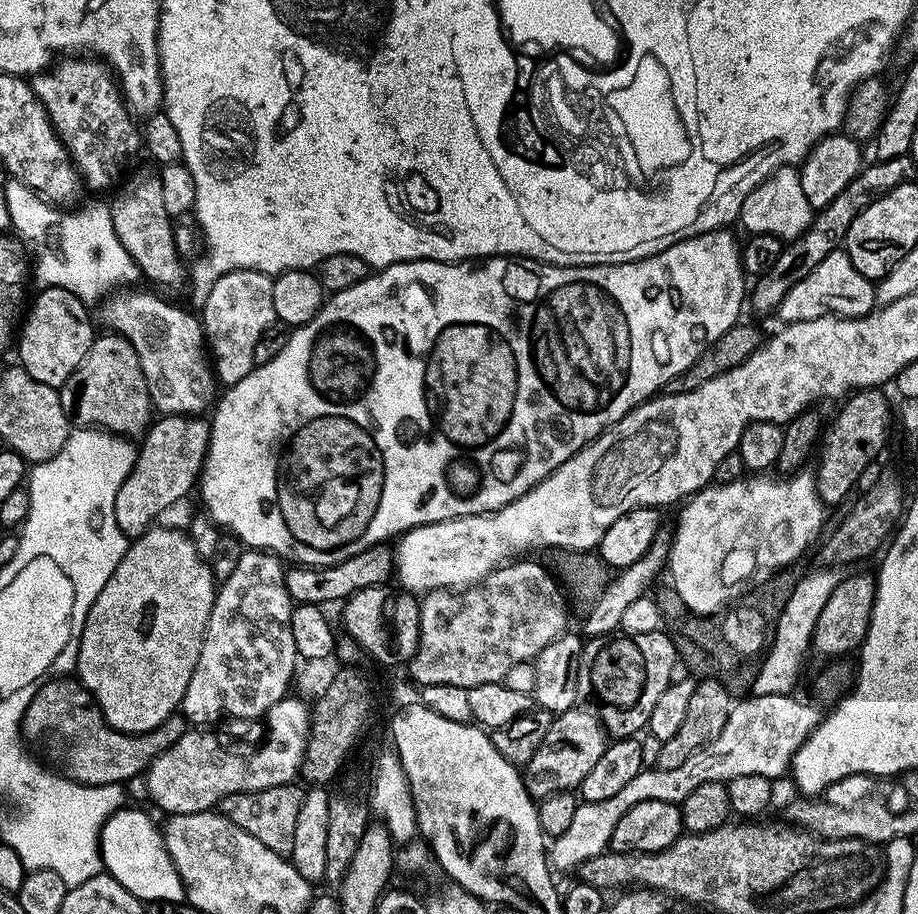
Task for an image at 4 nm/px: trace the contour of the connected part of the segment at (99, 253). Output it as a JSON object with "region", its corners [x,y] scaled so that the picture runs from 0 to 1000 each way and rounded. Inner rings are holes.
{"region":[[[10,196],[3,205],[16,257],[27,268],[31,266],[39,271],[41,312],[68,314],[93,330],[109,330],[127,313],[149,305],[148,289],[142,278],[137,278],[133,265],[129,265],[129,256],[124,256],[122,251],[117,222],[105,223],[100,229],[92,228],[88,232],[66,231],[20,197]],[[65,232],[70,233],[65,236]]]}

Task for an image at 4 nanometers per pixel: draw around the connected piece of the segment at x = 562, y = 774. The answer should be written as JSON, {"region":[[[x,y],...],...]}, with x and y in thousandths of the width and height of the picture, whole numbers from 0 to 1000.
{"region":[[[630,772],[619,779],[609,780],[602,787],[590,816],[582,821],[582,829],[570,837],[569,848],[575,870],[587,877],[609,867],[622,868],[631,863],[634,851],[638,851],[647,834],[656,829],[659,817],[660,802],[648,783]]]}

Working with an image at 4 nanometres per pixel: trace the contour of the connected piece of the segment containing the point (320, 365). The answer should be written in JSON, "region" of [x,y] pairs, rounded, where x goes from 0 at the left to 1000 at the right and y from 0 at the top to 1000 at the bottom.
{"region":[[[781,252],[767,254],[764,258],[754,257],[749,263],[739,263],[725,274],[706,280],[702,284],[687,284],[681,289],[615,291],[585,287],[578,282],[554,282],[552,280],[527,282],[515,289],[510,287],[483,289],[480,284],[443,284],[437,289],[427,289],[423,293],[406,296],[394,309],[390,309],[390,313],[381,313],[381,317],[361,321],[354,327],[352,335],[349,336],[349,342],[343,348],[317,360],[318,369],[306,379],[305,386],[297,394],[276,402],[275,407],[268,409],[268,414],[264,414],[264,418],[252,421],[245,428],[248,430],[241,435],[235,452],[229,455],[231,474],[227,485],[227,496],[222,499],[222,513],[218,516],[216,526],[216,539],[218,538],[219,549],[227,555],[224,557],[227,568],[243,579],[245,583],[254,582],[266,594],[267,601],[294,604],[297,608],[304,608],[306,614],[319,613],[317,616],[322,619],[358,621],[394,606],[400,600],[405,600],[410,595],[423,593],[426,586],[435,588],[448,578],[483,569],[497,569],[500,565],[526,565],[529,560],[540,560],[544,556],[549,556],[569,540],[577,537],[586,527],[590,527],[605,512],[615,508],[636,487],[644,486],[655,473],[662,472],[683,451],[688,450],[702,439],[711,437],[720,427],[727,426],[733,414],[742,411],[748,403],[754,403],[758,393],[773,381],[779,372],[786,370],[786,365],[791,365],[791,361],[795,361],[803,354],[807,349],[806,336],[813,333],[813,315],[810,319],[813,299],[808,288],[807,272],[804,267],[802,271],[802,263],[795,255],[796,253],[793,252]]]}

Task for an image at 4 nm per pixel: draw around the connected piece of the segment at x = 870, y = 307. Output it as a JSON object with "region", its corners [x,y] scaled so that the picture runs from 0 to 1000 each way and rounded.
{"region":[[[914,271],[903,277],[889,294],[869,307],[857,319],[845,341],[847,346],[851,346],[853,353],[887,351],[891,347],[898,346],[934,349],[947,345],[953,338],[954,332],[951,307],[936,300],[935,295],[931,295],[930,289],[926,287],[924,277]]]}

